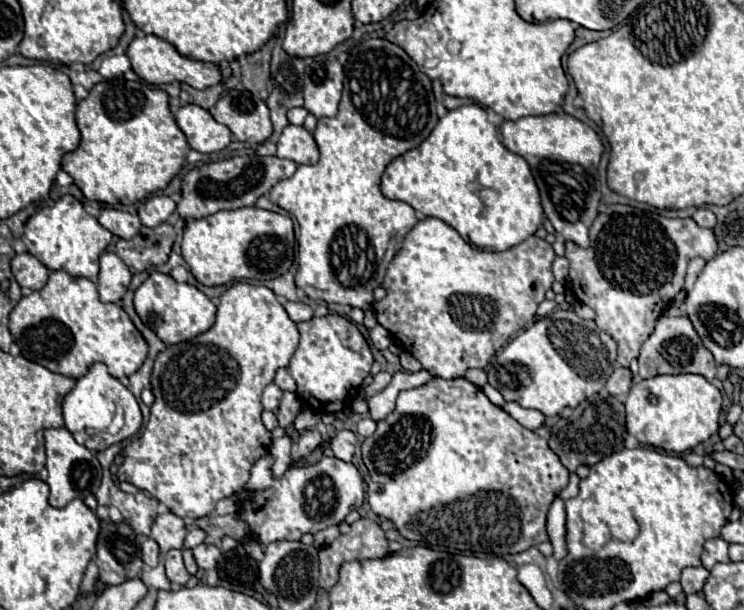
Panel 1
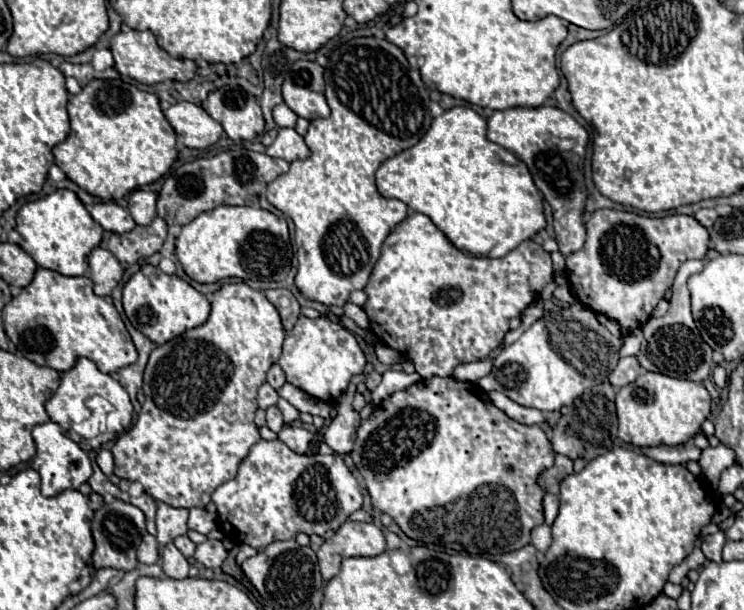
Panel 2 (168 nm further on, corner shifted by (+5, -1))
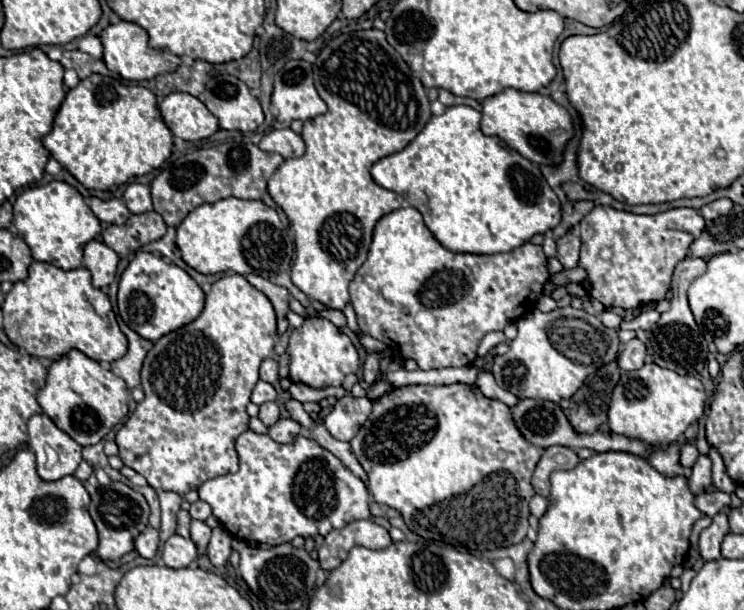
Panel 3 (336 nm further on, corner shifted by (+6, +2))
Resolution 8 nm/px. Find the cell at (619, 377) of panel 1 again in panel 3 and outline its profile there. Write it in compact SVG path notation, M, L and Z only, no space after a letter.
M634 338L622 346L622 350L618 354L618 368L624 372L640 370L640 366L644 366L644 358L646 358L644 344L638 338Z

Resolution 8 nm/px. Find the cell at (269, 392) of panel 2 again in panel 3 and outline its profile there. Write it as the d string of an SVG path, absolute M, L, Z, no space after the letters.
M260 380L260 382L254 386L252 402L260 406L260 404L270 402L270 400L276 400L276 390L274 390L274 386L268 384L268 382L262 382L262 380Z

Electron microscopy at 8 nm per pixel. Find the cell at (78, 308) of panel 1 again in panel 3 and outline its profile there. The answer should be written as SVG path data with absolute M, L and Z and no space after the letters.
M34 260L30 264L28 278L16 282L14 288L6 294L6 300L2 304L2 314L4 314L4 332L8 334L10 342L26 350L34 358L60 360L62 356L66 356L70 350L76 348L96 362L114 362L128 352L128 340L118 328L112 304L102 290L92 286L92 276L88 274L86 268L60 270L48 262Z

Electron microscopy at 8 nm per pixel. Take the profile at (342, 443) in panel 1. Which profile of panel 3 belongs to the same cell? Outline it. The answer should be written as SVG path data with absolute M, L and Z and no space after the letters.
M344 396L344 398L338 398L332 412L324 418L326 430L336 440L350 442L358 434L360 424L368 419L372 406L372 401L368 398L367 402L366 397Z

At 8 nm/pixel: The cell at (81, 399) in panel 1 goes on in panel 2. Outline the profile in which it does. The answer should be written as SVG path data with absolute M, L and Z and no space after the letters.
M79 357L73 369L61 373L59 387L57 387L57 391L51 395L51 399L47 399L47 405L45 405L51 421L59 423L59 425L63 427L63 431L65 431L69 437L73 437L79 445L81 445L81 443L87 443L87 445L89 445L89 441L85 441L83 437L79 437L79 435L71 429L71 423L77 423L77 421L85 419L87 409L85 409L83 401L85 401L87 397L91 397L91 395L101 395L101 397L105 397L109 403L115 405L115 409L117 409L117 413L119 413L119 425L121 425L123 429L127 429L129 423L131 423L133 405L131 405L129 395L125 393L125 389L119 385L119 381L115 381L111 375L101 373L93 361L89 361L89 359L85 359L85 357Z

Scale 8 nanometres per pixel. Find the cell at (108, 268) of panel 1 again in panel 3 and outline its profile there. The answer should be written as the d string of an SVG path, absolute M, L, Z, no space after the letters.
M92 240L84 246L84 268L92 272L92 284L96 288L106 288L116 278L118 254L104 246L104 242Z

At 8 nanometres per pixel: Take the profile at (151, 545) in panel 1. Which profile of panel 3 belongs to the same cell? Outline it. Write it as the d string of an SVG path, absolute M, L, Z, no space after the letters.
M146 526L146 530L136 538L136 552L142 558L154 558L156 550L158 550L158 530L154 530L152 526Z

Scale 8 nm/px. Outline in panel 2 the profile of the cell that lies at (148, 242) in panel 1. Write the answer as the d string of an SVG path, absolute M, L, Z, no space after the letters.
M155 217L149 225L137 225L129 233L113 233L107 249L121 261L121 265L133 265L141 257L157 253L167 237L167 223Z

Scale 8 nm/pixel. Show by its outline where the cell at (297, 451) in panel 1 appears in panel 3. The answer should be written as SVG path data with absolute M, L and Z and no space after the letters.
M280 418L280 420L268 430L268 436L274 438L276 442L280 442L280 444L290 444L290 442L294 442L294 438L296 438L298 434L302 434L302 426L300 426L296 420L292 420L292 418L288 418L288 420Z

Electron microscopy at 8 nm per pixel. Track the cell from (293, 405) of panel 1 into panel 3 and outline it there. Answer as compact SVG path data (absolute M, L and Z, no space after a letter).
M266 402L266 404L262 404L258 418L260 418L266 426L276 424L276 422L280 420L280 408L278 408L278 404L276 404L276 402Z

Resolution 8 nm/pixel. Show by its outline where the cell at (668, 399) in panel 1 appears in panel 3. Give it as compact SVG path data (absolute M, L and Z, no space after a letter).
M644 364L640 370L624 372L612 392L608 424L614 434L640 438L642 442L668 446L676 442L690 424L696 424L704 414L706 392L698 378L680 376L656 364Z

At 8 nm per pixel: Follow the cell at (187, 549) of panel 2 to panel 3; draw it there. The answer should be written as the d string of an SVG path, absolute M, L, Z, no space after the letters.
M180 510L178 514L178 528L176 532L182 536L182 538L190 538L190 516L186 510Z

